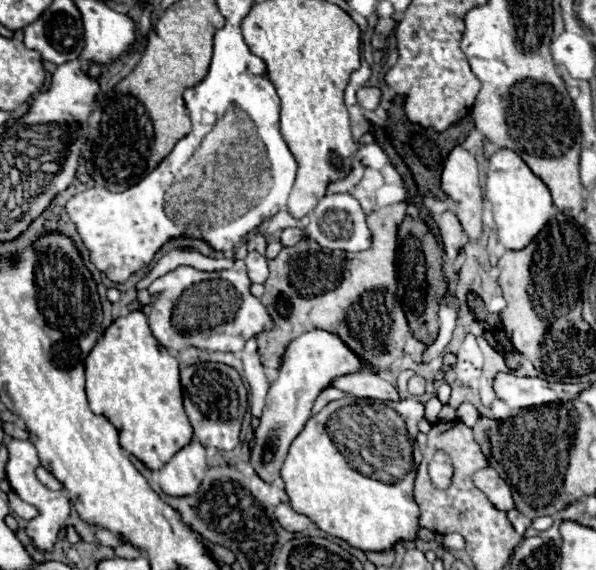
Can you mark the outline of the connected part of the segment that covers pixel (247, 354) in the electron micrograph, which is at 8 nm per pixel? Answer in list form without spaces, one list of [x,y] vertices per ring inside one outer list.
[[[250,338],[246,342],[246,348],[242,350],[240,356],[242,356],[242,362],[244,362],[244,376],[250,384],[250,412],[252,412],[254,418],[260,418],[270,382],[264,374],[264,366],[260,364],[260,358],[258,358],[256,338]]]

